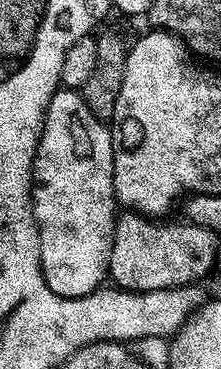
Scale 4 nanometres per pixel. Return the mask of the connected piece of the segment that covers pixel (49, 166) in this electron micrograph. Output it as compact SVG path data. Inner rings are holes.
M56 90L44 116L40 145L32 164L32 214L40 232L40 262L50 291L60 297L87 297L101 288L108 277L110 251L114 247L114 231L118 216L118 202L114 191L114 163L112 162L112 131L86 107L77 90Z

